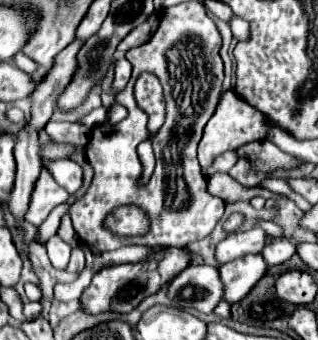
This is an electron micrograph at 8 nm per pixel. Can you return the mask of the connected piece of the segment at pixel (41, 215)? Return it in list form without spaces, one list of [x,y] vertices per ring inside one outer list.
[[[45,167],[41,171],[41,177],[35,185],[35,191],[33,191],[33,197],[31,197],[31,203],[29,203],[29,213],[25,215],[25,221],[27,223],[33,223],[33,225],[41,225],[47,215],[53,211],[53,207],[65,203],[69,199],[69,193],[65,189],[61,189],[53,177],[49,177],[49,173],[45,173]]]

